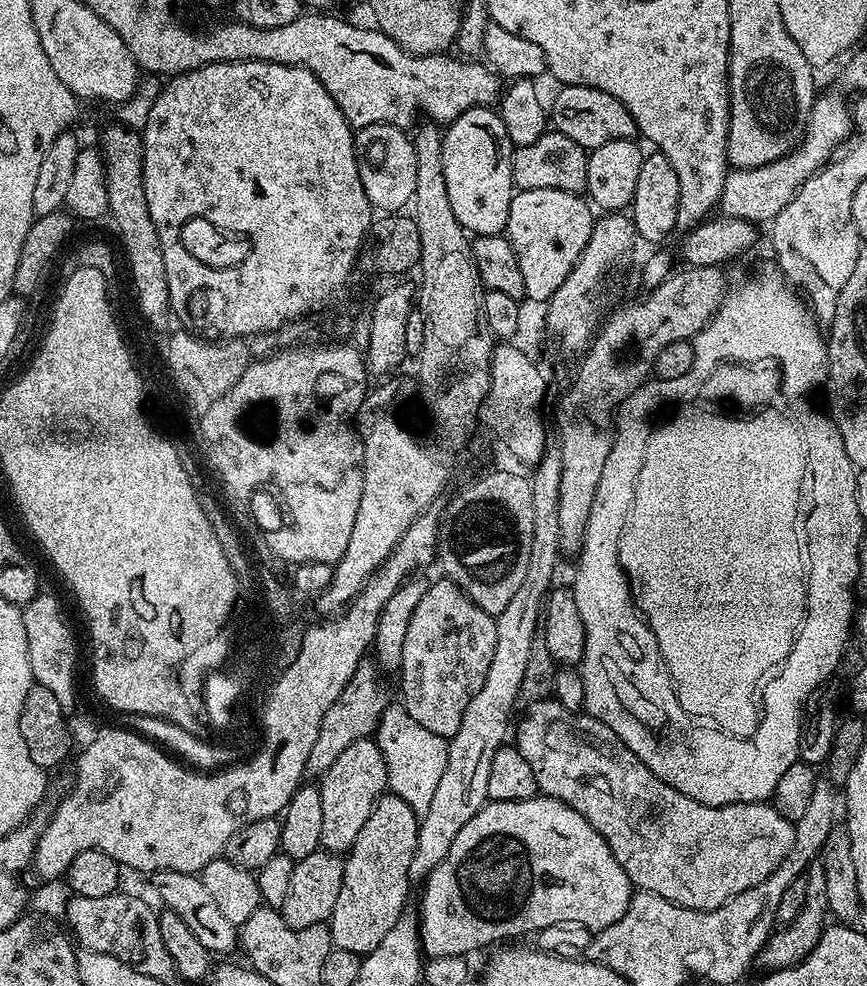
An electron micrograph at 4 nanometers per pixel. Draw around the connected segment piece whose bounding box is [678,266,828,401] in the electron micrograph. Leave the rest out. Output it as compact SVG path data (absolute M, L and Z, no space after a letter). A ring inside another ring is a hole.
M770 266L754 273L737 288L727 289L720 309L714 313L708 325L692 337L692 369L686 373L686 378L678 378L682 399L687 401L695 388L697 391L704 380L710 378L718 364L733 362L753 366L761 362L775 362L782 373L783 395L792 396L796 392L796 368L816 368L812 372L812 380L823 385L828 378L828 346L819 330L807 303L779 270Z

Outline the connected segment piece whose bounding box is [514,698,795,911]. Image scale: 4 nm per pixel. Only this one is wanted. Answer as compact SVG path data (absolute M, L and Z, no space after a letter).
M555 698L540 700L529 705L526 711L520 725L518 720L514 728L514 747L526 758L540 792L578 810L578 814L606 838L606 846L610 846L614 858L618 858L618 866L626 870L633 889L656 894L680 907L698 911L718 909L735 895L769 878L794 845L795 823L778 814L771 803L699 804L662 782L662 778L654 775L620 741L610 726L592 716L566 710Z

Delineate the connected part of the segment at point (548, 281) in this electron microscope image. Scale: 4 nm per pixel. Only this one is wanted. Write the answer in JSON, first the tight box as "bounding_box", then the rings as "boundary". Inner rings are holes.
{"bounding_box":[506,190,594,302],"boundary":[[[566,190],[517,191],[510,202],[506,235],[522,270],[525,297],[547,302],[586,250],[594,223],[593,209],[583,195]]]}

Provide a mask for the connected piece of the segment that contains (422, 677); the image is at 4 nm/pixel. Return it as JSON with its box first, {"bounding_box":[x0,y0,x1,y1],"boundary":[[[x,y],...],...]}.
{"bounding_box":[398,578,496,738],"boundary":[[[440,578],[437,584],[428,584],[422,602],[414,606],[414,618],[410,618],[410,626],[406,629],[406,642],[402,645],[402,662],[398,669],[400,675],[400,692],[404,695],[402,706],[422,726],[422,730],[430,730],[430,734],[438,734],[451,738],[458,734],[458,726],[462,726],[462,714],[466,714],[466,706],[470,706],[470,698],[482,690],[482,682],[486,682],[486,674],[490,671],[490,662],[494,658],[494,642],[496,641],[496,617],[490,615],[482,606],[478,606],[464,591],[447,578]]]}

